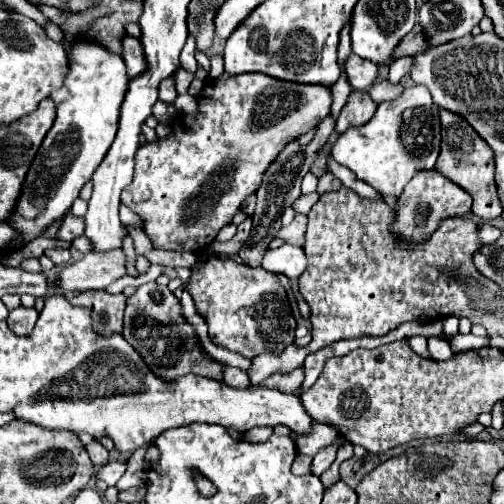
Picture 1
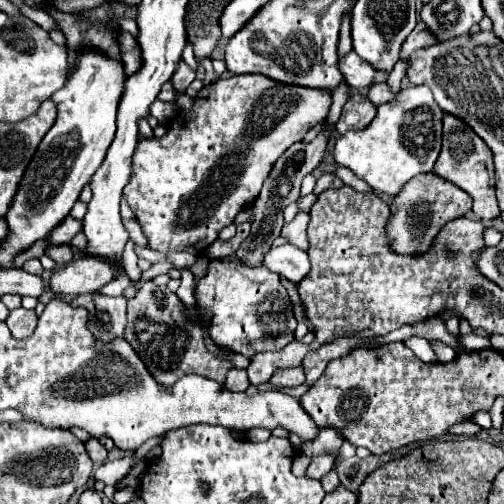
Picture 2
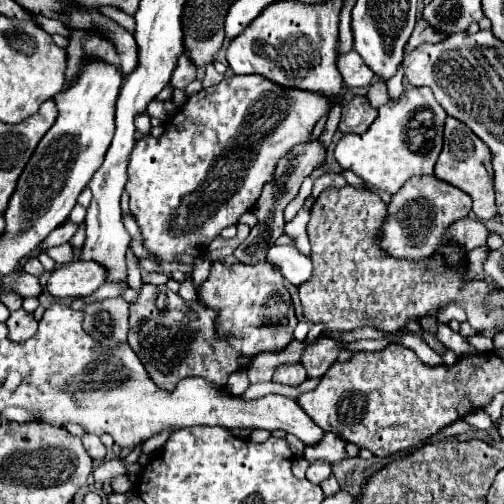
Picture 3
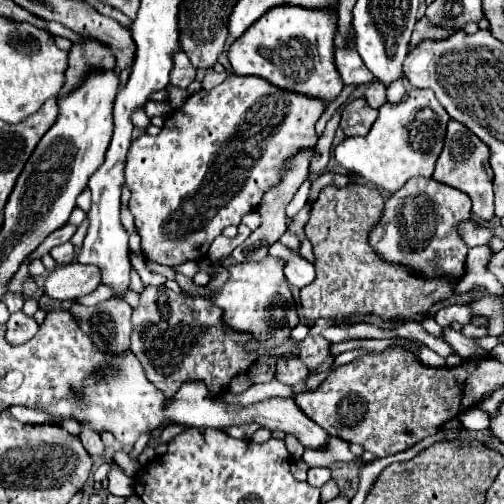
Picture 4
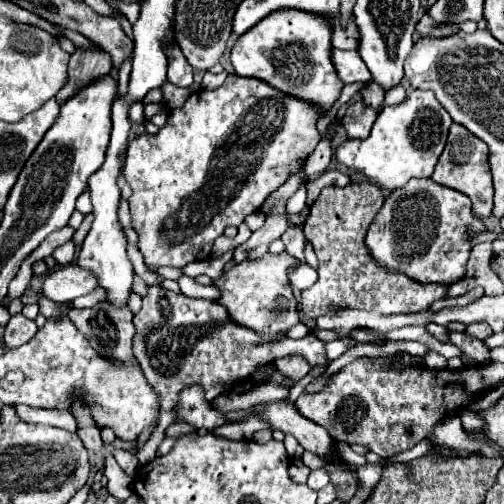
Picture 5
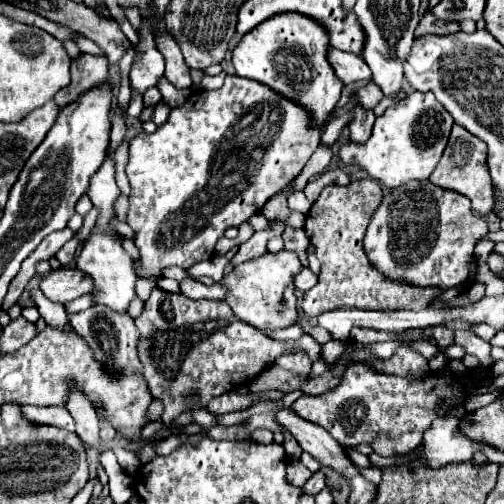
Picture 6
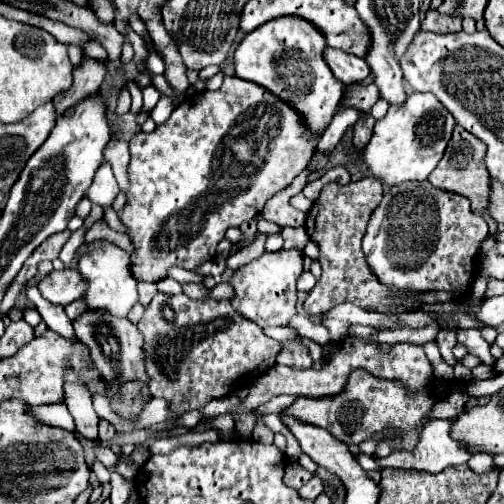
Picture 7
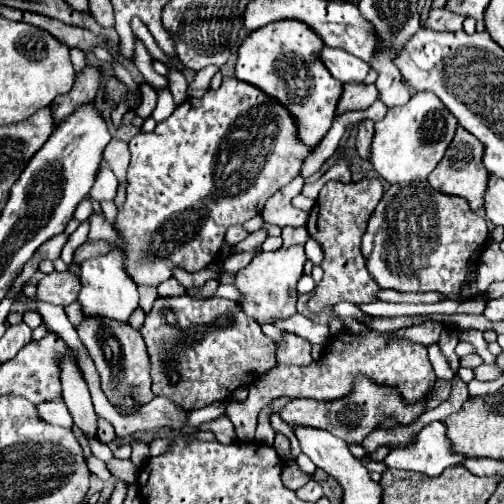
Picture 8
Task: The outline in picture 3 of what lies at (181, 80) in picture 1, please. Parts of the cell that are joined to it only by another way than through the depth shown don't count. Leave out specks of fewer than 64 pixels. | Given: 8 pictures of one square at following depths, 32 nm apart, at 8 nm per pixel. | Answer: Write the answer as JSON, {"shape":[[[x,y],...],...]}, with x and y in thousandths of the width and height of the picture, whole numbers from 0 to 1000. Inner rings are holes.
{"shape":[[[357,111],[353,127],[349,127],[349,139],[341,143],[337,167],[341,167],[341,175],[365,179],[381,159],[389,159],[389,131],[381,131],[369,111]]]}

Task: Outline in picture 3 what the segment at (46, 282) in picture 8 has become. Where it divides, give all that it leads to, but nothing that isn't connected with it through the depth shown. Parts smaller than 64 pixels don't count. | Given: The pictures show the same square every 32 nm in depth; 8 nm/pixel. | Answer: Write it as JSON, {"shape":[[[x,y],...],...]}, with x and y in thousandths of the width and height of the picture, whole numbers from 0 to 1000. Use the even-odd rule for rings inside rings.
{"shape":[[[151,516],[111,532],[95,556],[95,579],[107,591],[179,587],[214,560],[214,536],[187,516]]]}

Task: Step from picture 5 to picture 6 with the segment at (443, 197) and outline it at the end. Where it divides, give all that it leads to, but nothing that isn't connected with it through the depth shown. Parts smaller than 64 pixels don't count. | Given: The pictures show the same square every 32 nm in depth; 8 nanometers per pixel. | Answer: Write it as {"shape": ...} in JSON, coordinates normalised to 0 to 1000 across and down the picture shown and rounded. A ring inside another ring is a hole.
{"shape":[[[817,357],[798,365],[794,373],[774,377],[758,409],[738,429],[738,440],[722,468],[722,496],[738,524],[762,540],[762,548],[778,548],[778,556],[806,556],[825,567],[873,567],[897,571],[909,563],[925,563],[929,556],[929,524],[940,500],[944,480],[968,460],[968,448],[956,429],[937,425],[933,397],[921,385],[901,377],[881,377],[853,357]]]}

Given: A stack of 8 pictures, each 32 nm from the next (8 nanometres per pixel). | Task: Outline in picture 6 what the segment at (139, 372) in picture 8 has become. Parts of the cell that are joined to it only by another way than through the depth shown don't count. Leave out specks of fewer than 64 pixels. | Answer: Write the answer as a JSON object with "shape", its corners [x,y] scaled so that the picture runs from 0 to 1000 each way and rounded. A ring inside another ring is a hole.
{"shape":[[[190,603],[175,615],[135,623],[135,635],[151,659],[183,687],[190,714],[198,714],[206,726],[226,730],[226,734],[246,734],[246,738],[278,738],[278,714],[270,706],[270,675],[278,671],[270,663],[266,635],[258,631],[254,619],[226,619],[214,607]]]}

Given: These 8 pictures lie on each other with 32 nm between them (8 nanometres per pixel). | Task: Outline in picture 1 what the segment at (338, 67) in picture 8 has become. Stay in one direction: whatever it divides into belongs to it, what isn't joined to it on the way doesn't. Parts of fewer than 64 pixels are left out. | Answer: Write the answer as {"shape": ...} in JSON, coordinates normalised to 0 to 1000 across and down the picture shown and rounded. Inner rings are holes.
{"shape":[[[694,107],[687,119],[687,147],[702,179],[730,179],[750,151],[750,127],[738,127],[734,119]]]}

